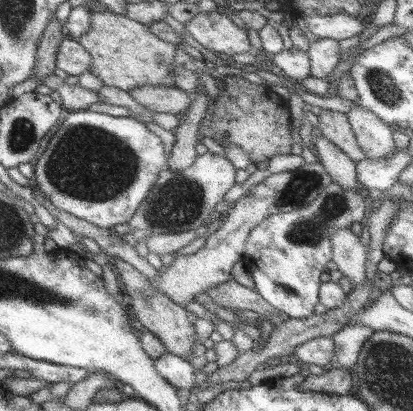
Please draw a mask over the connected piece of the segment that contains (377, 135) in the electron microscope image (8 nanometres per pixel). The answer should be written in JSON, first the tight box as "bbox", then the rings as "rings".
{"bbox":[346,102,397,159],"rings":[[[358,102],[354,104],[356,107],[352,107],[346,113],[346,118],[354,132],[358,147],[362,148],[366,159],[386,159],[392,153],[396,153],[397,148],[394,144],[391,126],[359,106]]]}

